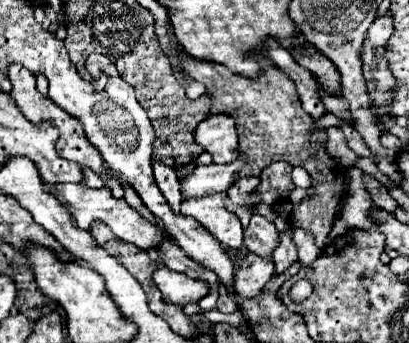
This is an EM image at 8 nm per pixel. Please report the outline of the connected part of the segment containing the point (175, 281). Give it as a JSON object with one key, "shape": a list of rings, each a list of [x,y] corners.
{"shape":[[[162,267],[154,273],[154,283],[168,303],[180,307],[186,303],[196,303],[208,293],[208,285],[204,281],[194,281],[188,275],[172,271],[168,267]]]}

